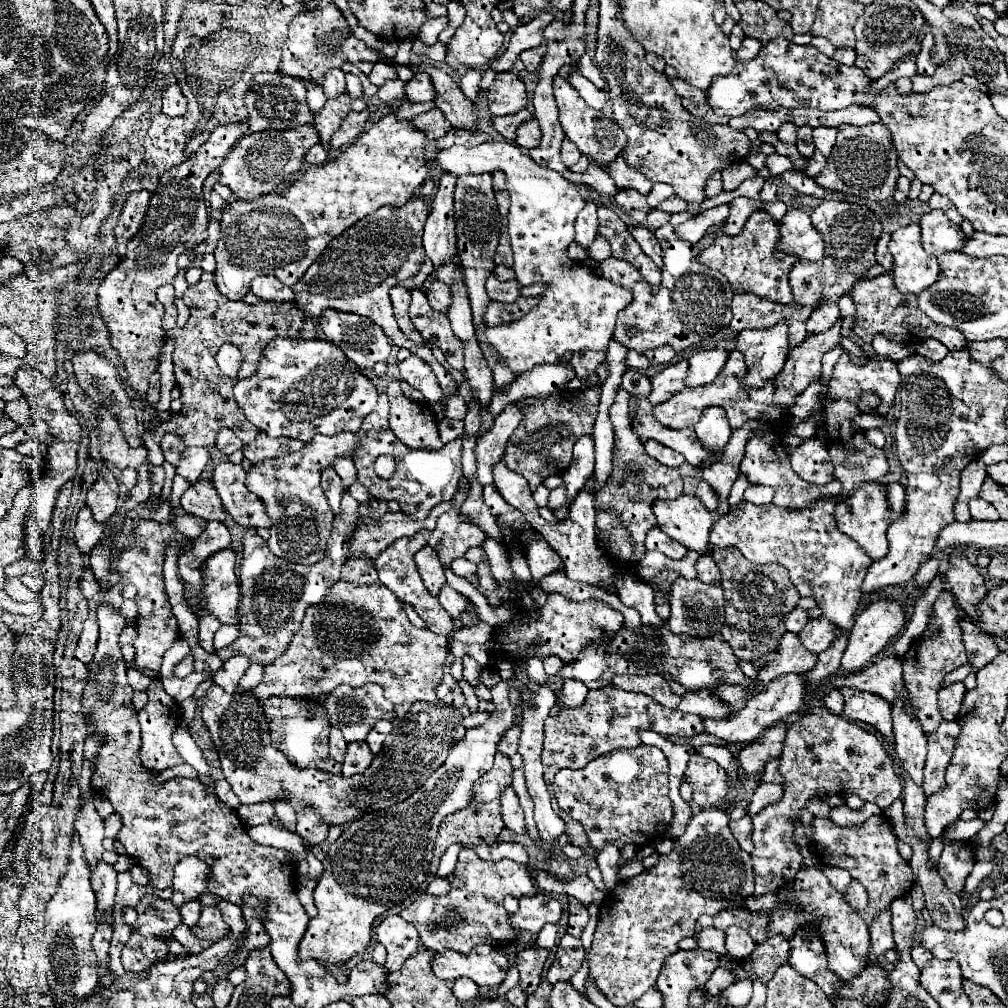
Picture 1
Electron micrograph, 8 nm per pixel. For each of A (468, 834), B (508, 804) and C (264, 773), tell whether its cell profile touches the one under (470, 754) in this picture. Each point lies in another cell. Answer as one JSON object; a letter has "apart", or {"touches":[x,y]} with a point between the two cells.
{"A":{"touches":[455,811]},"B":"apart","C":{"touches":[417,789]}}

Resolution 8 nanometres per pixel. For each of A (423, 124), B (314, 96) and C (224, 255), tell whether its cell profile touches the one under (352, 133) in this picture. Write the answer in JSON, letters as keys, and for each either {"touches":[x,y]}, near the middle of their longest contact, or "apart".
{"A":"apart","B":"apart","C":{"touches":[359,136]}}

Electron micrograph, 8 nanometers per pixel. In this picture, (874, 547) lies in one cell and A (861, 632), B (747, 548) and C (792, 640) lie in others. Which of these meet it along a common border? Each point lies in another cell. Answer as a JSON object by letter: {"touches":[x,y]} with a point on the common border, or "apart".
{"A":"apart","B":{"touches":[847,534]},"C":"apart"}

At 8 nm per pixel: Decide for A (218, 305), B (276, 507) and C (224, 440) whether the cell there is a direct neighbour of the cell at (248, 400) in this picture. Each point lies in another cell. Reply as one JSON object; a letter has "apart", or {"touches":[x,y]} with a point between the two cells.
{"A":{"touches":[266,345]},"B":{"touches":[329,434]},"C":"apart"}

